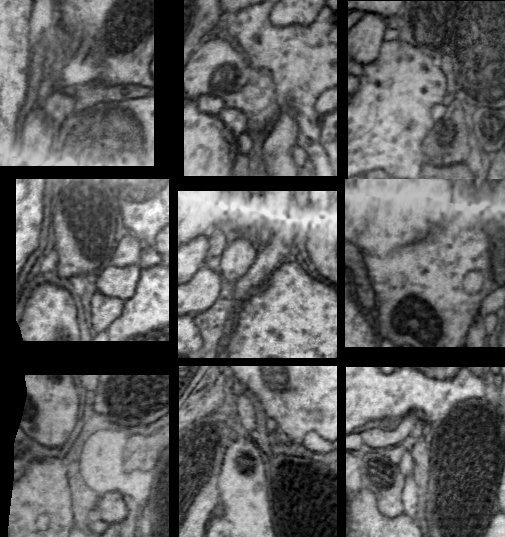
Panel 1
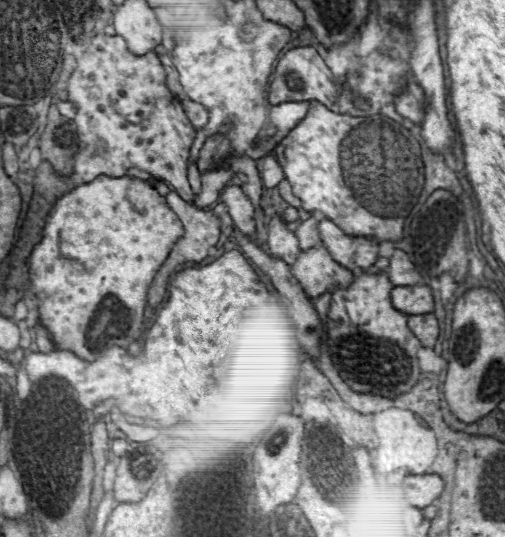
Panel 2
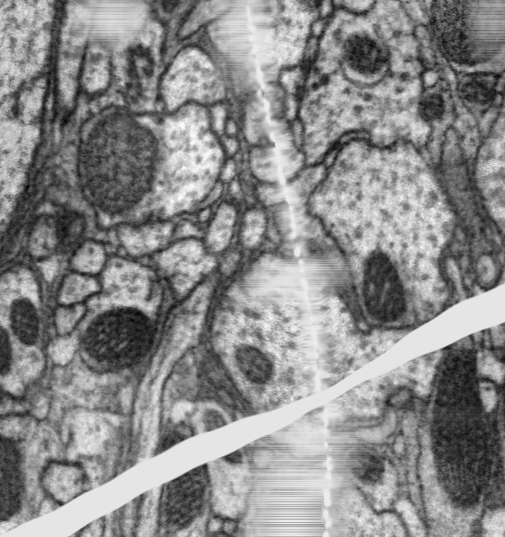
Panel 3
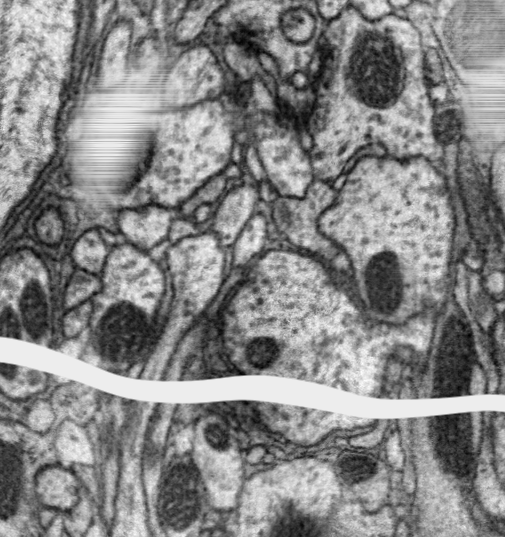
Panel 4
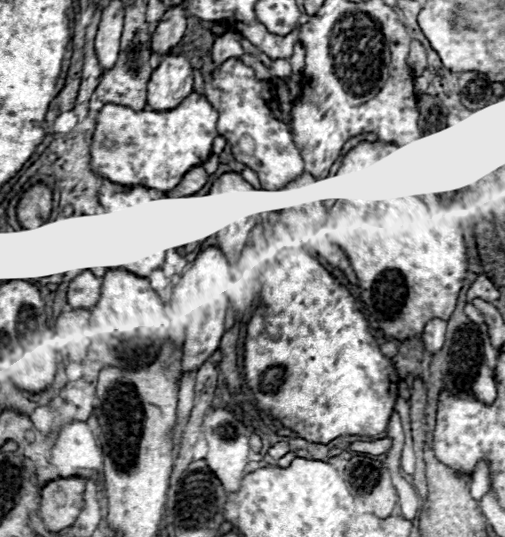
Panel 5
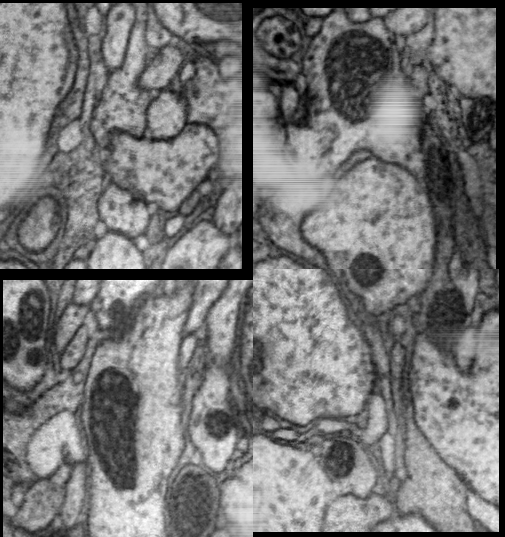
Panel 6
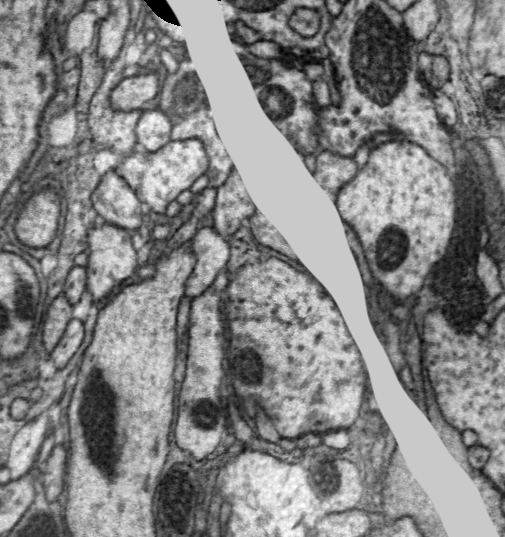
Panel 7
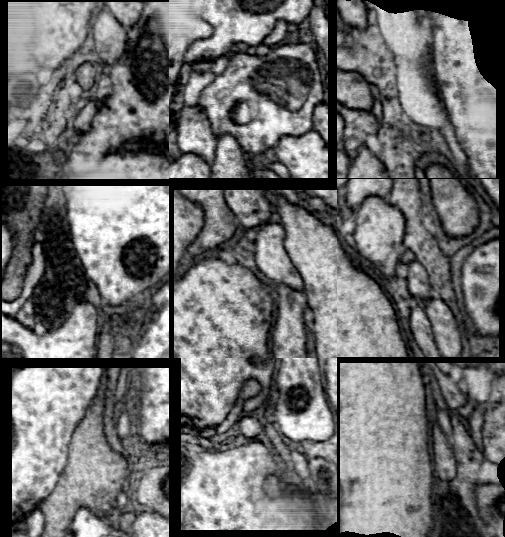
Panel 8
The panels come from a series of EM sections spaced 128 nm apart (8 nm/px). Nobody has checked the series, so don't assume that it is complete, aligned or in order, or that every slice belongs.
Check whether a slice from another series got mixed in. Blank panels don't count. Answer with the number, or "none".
none

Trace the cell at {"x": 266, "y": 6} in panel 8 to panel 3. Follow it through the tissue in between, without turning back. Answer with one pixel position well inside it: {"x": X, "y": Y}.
{"x": 271, "y": 37}

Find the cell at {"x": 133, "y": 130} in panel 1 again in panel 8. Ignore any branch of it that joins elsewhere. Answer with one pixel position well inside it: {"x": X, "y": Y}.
{"x": 311, "y": 163}

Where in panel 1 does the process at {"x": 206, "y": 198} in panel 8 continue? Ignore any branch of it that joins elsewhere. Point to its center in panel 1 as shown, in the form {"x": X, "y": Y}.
{"x": 323, "y": 246}

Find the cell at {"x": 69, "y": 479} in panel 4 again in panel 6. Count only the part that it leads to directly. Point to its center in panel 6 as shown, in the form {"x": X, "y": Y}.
{"x": 45, "y": 499}

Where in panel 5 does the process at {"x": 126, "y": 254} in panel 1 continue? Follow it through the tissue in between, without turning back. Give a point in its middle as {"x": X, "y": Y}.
{"x": 85, "y": 290}

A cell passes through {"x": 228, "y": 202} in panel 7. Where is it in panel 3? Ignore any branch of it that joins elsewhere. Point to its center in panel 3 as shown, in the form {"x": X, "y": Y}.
{"x": 218, "y": 238}

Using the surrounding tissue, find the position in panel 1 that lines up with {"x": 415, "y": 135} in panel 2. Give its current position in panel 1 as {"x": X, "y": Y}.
{"x": 68, "y": 121}

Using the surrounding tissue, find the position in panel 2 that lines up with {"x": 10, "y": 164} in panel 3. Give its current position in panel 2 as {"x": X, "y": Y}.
{"x": 486, "y": 174}

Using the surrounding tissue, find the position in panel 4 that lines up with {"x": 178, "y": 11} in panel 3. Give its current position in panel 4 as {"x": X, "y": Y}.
{"x": 187, "y": 2}

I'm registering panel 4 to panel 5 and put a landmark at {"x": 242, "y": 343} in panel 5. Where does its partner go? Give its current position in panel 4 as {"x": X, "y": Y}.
{"x": 229, "y": 316}

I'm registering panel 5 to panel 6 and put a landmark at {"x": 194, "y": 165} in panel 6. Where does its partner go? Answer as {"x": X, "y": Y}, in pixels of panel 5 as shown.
{"x": 192, "y": 145}

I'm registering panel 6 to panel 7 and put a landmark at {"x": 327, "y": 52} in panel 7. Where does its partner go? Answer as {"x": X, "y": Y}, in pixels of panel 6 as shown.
{"x": 300, "y": 67}

